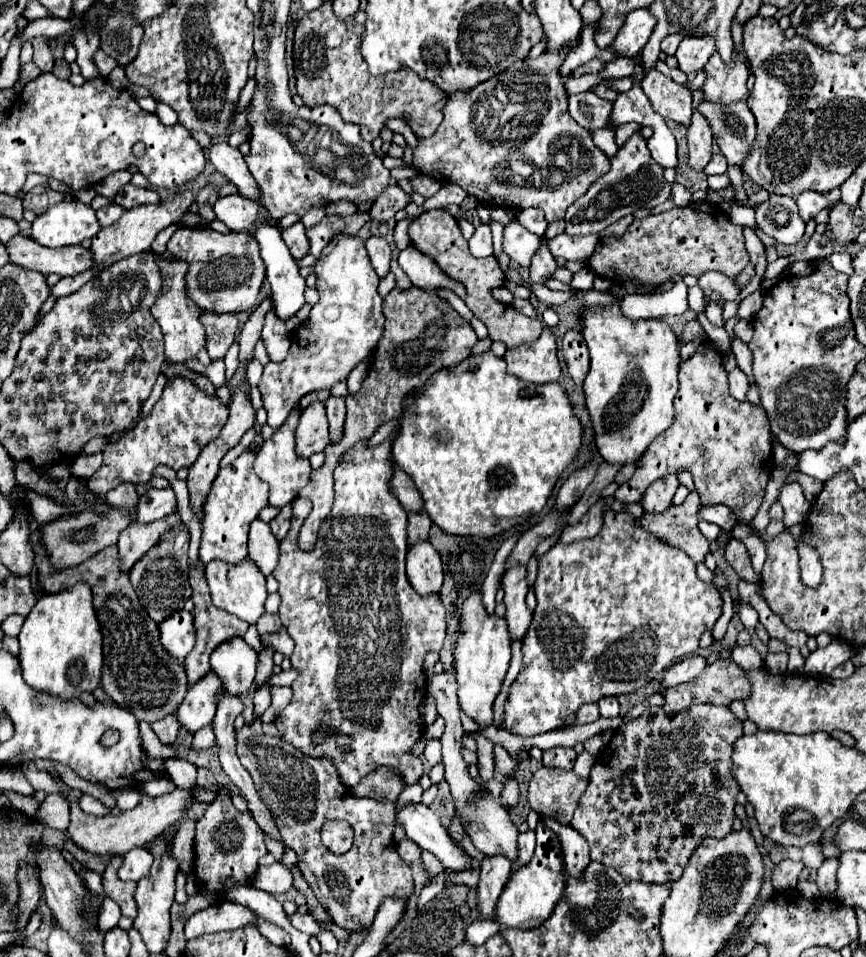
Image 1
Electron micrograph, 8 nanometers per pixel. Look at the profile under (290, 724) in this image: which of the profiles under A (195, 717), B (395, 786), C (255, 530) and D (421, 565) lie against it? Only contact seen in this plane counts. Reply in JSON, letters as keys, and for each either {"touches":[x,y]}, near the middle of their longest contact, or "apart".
{"A":"apart","B":{"touches":[378,767]},"C":{"touches":[278,557]},"D":{"touches":[409,580]}}

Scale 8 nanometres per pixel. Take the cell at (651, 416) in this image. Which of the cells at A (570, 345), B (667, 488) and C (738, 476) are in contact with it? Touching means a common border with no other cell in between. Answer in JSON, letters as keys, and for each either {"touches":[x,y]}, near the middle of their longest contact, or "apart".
{"A":{"touches":[588,352]},"B":"apart","C":{"touches":[673,416]}}

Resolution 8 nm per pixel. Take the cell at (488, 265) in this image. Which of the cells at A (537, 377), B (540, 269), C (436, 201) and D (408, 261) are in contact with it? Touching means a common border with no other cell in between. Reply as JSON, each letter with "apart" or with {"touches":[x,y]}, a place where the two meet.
{"A":{"touches":[527,343]},"B":"apart","C":{"touches":[435,209]},"D":{"touches":[441,269]}}

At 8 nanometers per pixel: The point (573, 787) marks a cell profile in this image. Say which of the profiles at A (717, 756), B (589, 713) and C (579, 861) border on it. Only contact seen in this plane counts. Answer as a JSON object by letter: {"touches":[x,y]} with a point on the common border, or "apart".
{"A":{"touches":[578,801]},"B":"apart","C":{"touches":[557,821]}}

